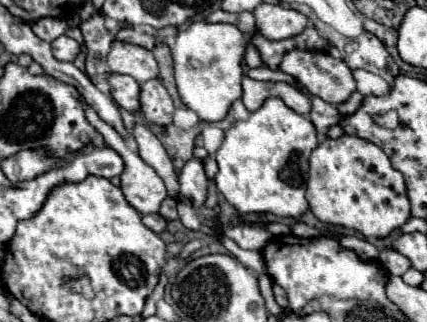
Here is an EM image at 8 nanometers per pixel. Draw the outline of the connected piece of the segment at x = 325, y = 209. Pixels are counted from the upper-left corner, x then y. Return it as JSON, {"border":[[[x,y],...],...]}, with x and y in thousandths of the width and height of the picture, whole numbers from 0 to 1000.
{"border":[[[827,419],[756,432],[733,463],[714,612],[747,686],[831,711],[855,736],[906,736],[958,680],[958,618],[939,531],[920,525],[911,488],[883,450]]]}

